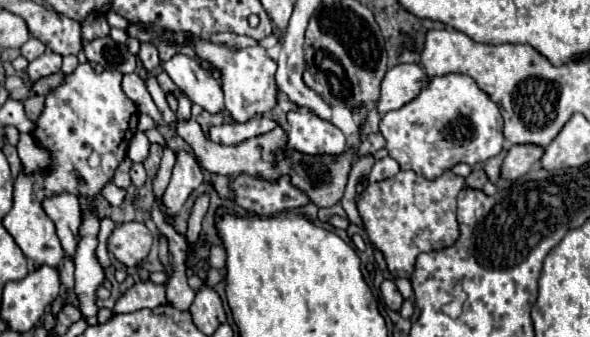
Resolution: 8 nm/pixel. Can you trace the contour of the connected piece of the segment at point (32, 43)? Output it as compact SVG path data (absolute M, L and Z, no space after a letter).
M29 38L23 46L21 46L21 54L31 62L31 60L35 60L37 56L41 56L43 52L45 52L47 48L45 48L45 44L43 42L39 42L37 38Z

